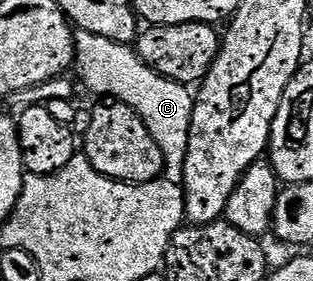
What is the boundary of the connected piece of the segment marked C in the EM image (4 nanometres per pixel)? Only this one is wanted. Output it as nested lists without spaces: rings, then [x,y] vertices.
[[[78,30],[74,36],[74,52],[75,67],[81,70],[86,89],[101,95],[97,97],[112,97],[116,102],[135,109],[135,113],[147,125],[151,137],[155,137],[155,145],[163,149],[163,178],[172,183],[184,184],[194,92],[186,84],[171,81],[148,67],[132,46],[103,36]]]

